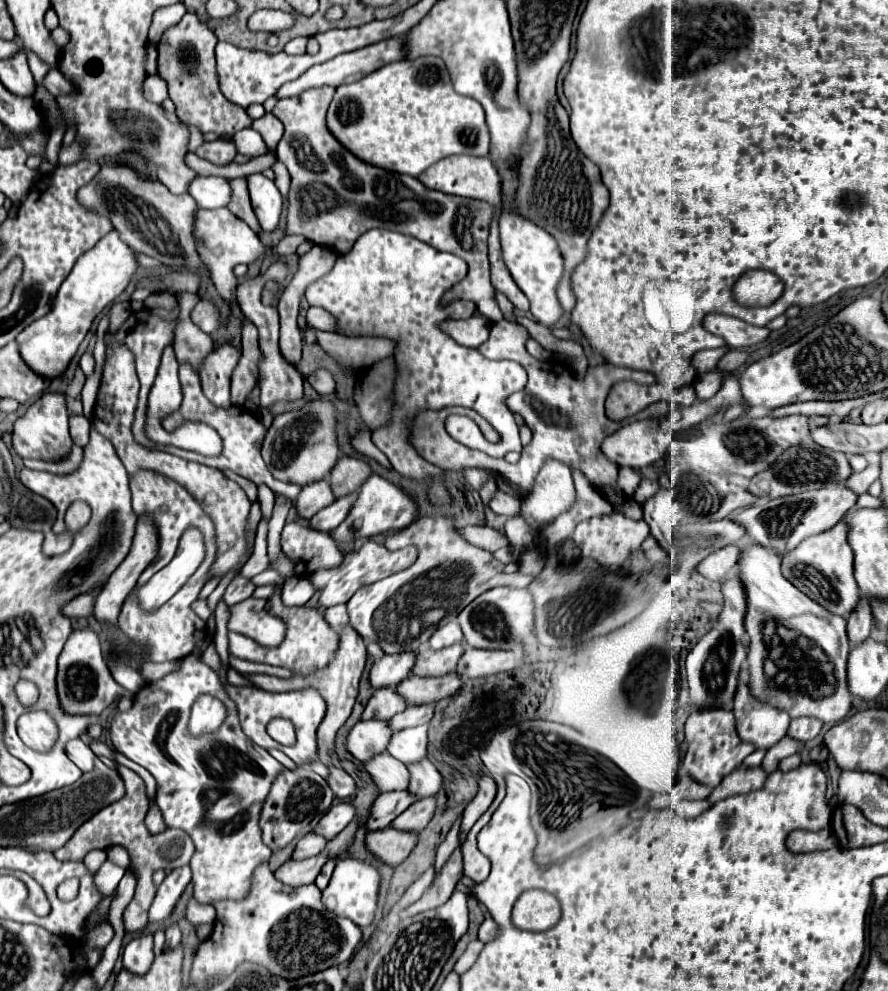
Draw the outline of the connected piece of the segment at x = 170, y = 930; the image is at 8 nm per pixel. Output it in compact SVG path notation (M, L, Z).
M171 924L165 930L165 948L173 949L176 948L182 939L182 933L178 924Z

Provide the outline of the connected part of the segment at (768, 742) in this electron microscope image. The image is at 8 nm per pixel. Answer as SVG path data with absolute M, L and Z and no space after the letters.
M741 674L737 682L737 694L733 696L733 714L741 740L753 742L755 748L763 750L769 750L773 744L777 744L787 734L791 722L789 714L773 706L765 706L763 702L757 702L757 698L753 698L745 674Z

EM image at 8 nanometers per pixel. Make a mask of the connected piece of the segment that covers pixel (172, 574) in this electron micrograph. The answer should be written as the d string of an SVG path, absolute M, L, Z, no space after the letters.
M195 528L187 530L179 542L175 558L149 582L145 582L143 586L135 586L129 596L137 598L141 610L157 610L187 582L187 578L203 562L203 556L205 546L201 532Z

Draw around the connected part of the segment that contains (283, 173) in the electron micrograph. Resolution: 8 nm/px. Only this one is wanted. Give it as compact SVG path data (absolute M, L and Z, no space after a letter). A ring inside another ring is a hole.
M277 160L271 166L271 170L275 172L275 186L281 190L283 198L287 198L287 192L289 192L289 172L287 172L287 168Z

